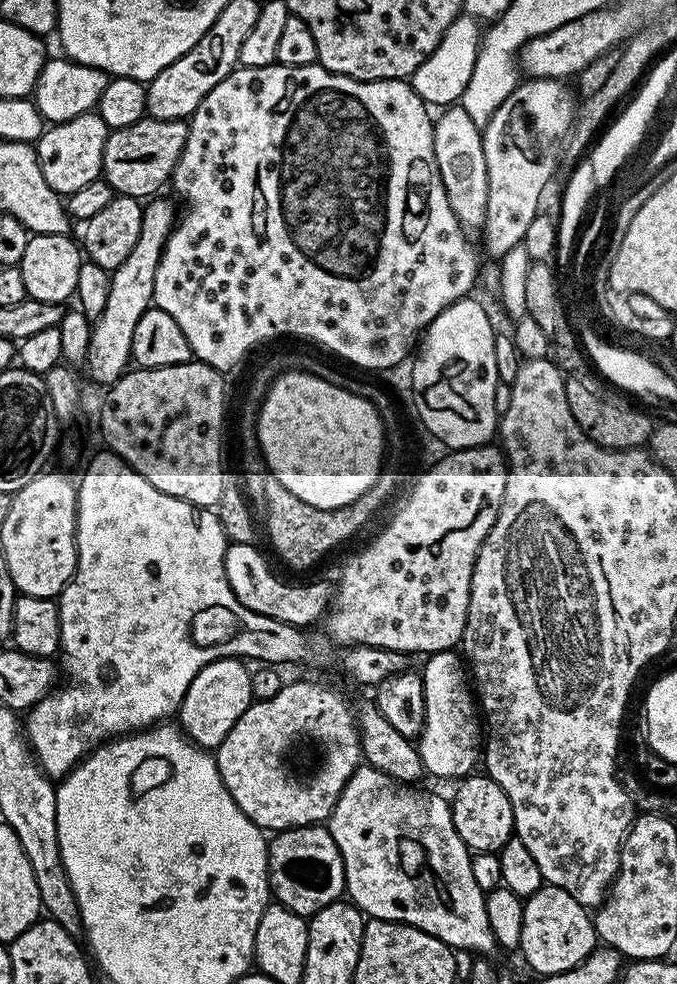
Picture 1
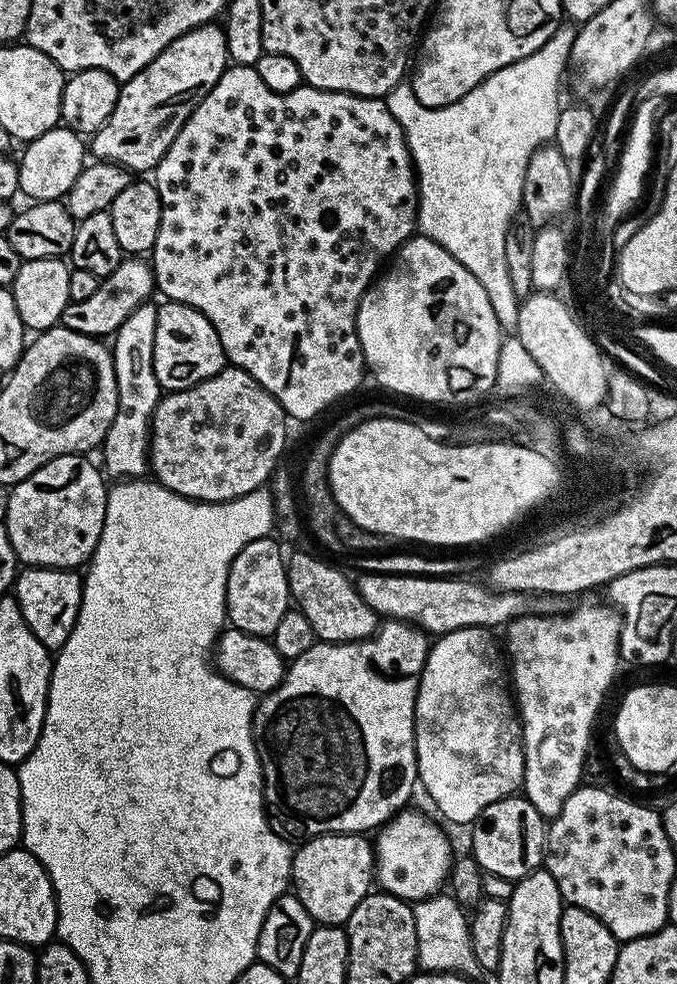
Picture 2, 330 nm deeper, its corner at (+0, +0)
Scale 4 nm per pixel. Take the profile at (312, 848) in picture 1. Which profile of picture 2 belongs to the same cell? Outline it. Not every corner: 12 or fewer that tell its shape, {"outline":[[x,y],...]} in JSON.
{"outline":[[367,835],[292,853],[291,887],[317,925],[347,925],[374,880]]}

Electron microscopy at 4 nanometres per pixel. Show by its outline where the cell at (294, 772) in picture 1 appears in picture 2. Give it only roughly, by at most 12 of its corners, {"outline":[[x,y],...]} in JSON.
{"outline":[[429,633],[317,642],[257,703],[277,832],[368,834],[418,788]]}

